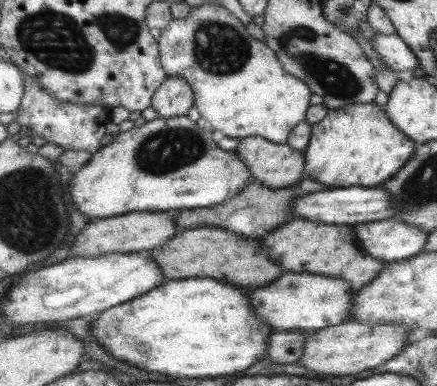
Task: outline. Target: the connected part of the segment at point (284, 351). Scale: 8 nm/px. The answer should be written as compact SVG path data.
M276 332L267 342L265 359L273 364L293 364L303 351L304 332Z

